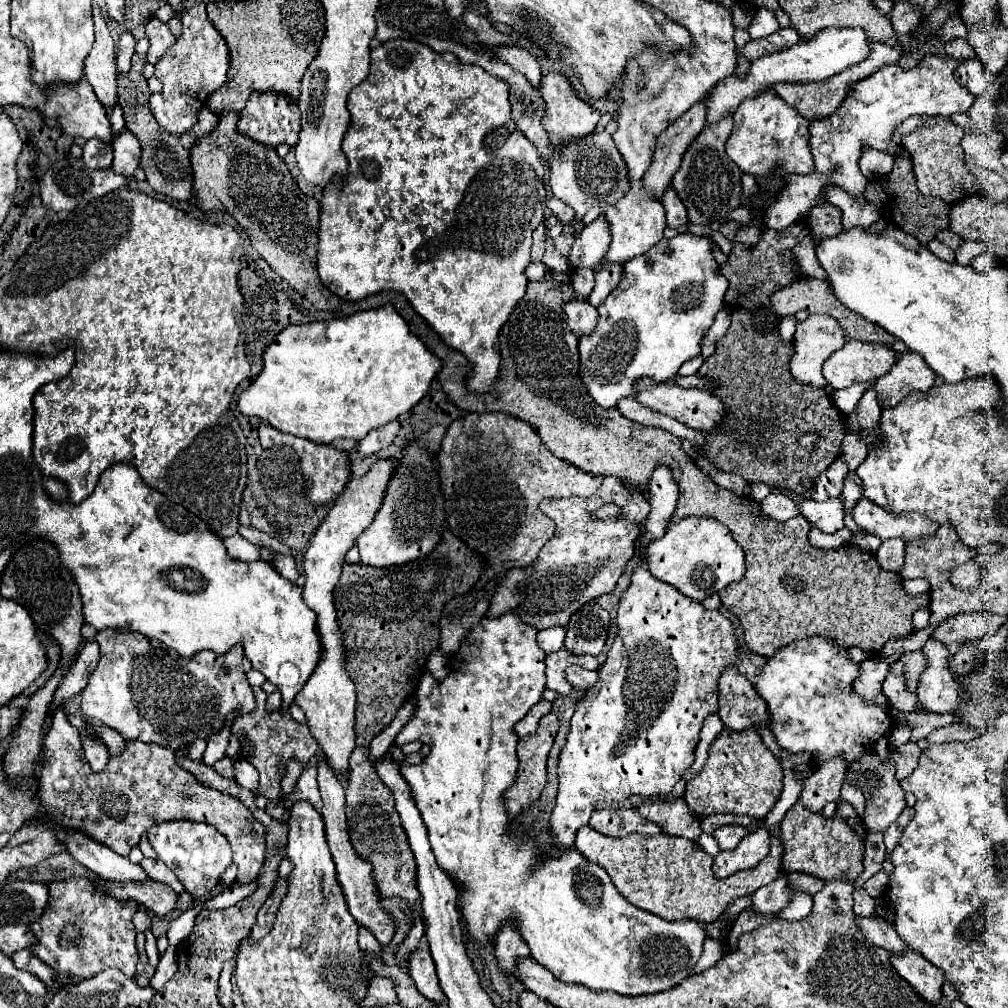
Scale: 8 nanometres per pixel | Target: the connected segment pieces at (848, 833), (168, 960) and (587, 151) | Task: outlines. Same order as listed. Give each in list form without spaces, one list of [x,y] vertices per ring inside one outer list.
[[[796,802],[780,822],[780,838],[784,844],[782,868],[786,872],[806,872],[820,880],[834,880],[842,876],[856,880],[862,872],[864,840],[858,838],[840,816],[826,818],[822,812],[812,812]]]
[[[168,946],[168,950],[162,954],[160,964],[158,964],[158,968],[156,968],[156,974],[154,974],[152,982],[150,982],[152,988],[160,990],[160,988],[176,974],[176,956],[178,956],[178,954],[176,954],[176,948],[174,948],[174,946]]]
[[[596,128],[588,138],[568,144],[564,148],[562,158],[548,158],[550,162],[550,188],[556,198],[574,208],[576,220],[580,222],[592,206],[616,204],[620,196],[628,190],[628,168],[624,168],[624,160],[612,140],[612,136]]]

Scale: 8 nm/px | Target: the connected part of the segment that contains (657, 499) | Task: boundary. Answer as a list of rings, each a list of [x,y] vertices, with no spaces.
[[[658,466],[652,474],[650,488],[648,488],[648,502],[650,502],[650,514],[646,518],[646,536],[642,542],[642,548],[638,550],[640,558],[644,560],[644,548],[650,540],[660,538],[666,532],[666,526],[672,520],[672,512],[676,508],[678,500],[678,484],[674,482],[670,470],[666,466]]]

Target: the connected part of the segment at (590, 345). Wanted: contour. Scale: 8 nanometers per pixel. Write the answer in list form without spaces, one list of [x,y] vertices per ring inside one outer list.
[[[686,232],[674,238],[662,238],[644,256],[628,260],[628,264],[624,264],[624,276],[618,288],[598,308],[600,316],[594,332],[584,336],[578,344],[580,378],[590,396],[602,408],[612,408],[620,398],[634,396],[634,380],[640,376],[652,376],[656,382],[672,380],[686,360],[700,354],[700,340],[708,332],[716,312],[722,308],[722,296],[726,294],[726,288],[728,280],[718,270],[710,240],[696,238]]]

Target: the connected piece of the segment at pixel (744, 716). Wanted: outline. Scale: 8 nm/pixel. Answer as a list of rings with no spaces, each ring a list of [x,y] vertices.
[[[728,668],[718,682],[720,688],[720,718],[730,730],[758,728],[760,722],[768,728],[768,708],[756,688],[736,668]]]

